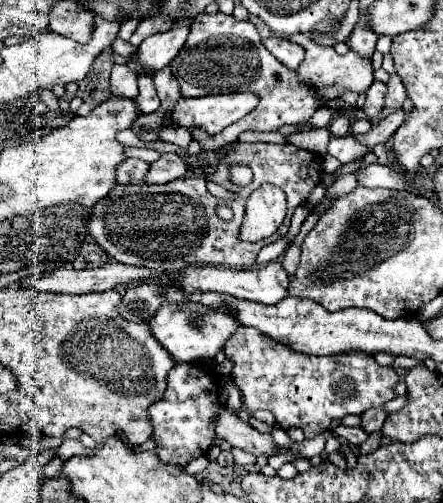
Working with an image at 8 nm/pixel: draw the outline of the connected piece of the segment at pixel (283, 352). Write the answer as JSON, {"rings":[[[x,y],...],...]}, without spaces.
{"rings":[[[239,327],[239,333],[227,341],[223,347],[225,357],[233,361],[233,383],[239,387],[243,395],[243,403],[249,411],[267,409],[275,415],[275,421],[285,431],[291,427],[299,427],[307,439],[313,439],[329,429],[329,425],[345,415],[361,415],[371,407],[381,407],[389,399],[393,399],[393,387],[397,385],[399,377],[393,369],[381,367],[375,363],[375,359],[367,353],[341,353],[331,357],[315,357],[305,355],[289,349],[287,345],[281,345],[273,341],[271,337],[265,337],[255,327]]]}

